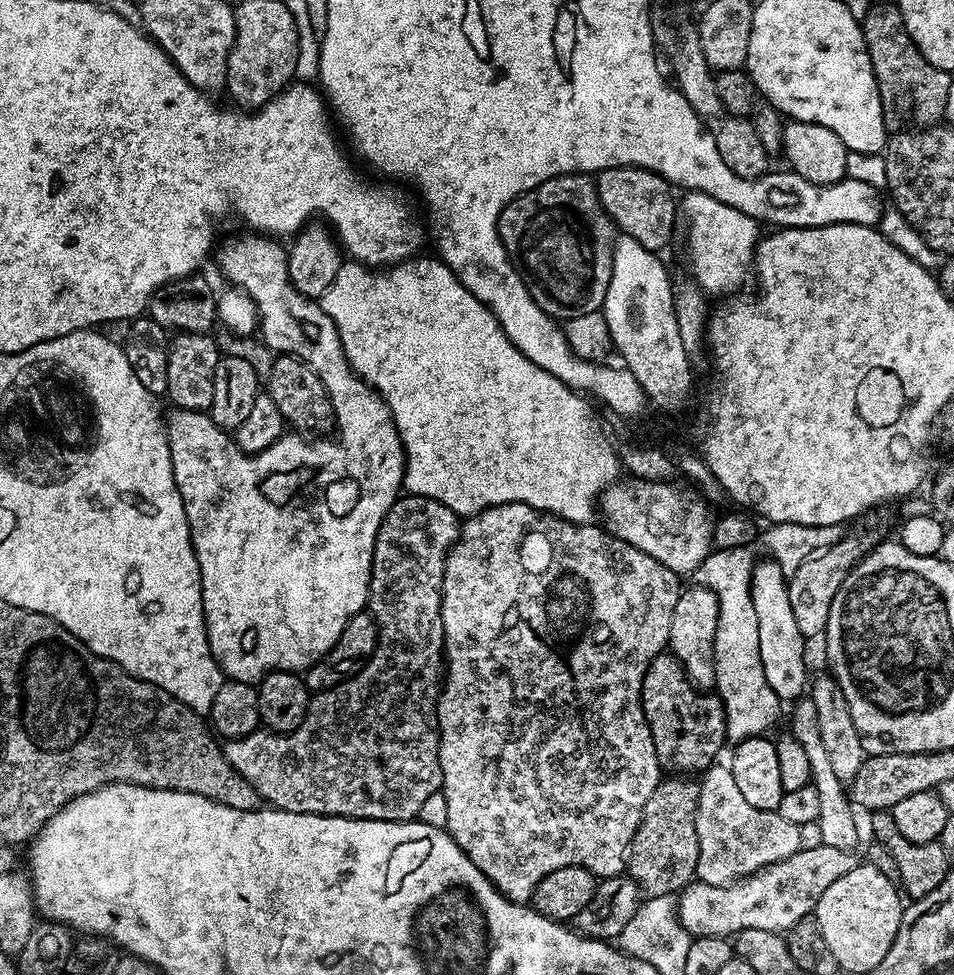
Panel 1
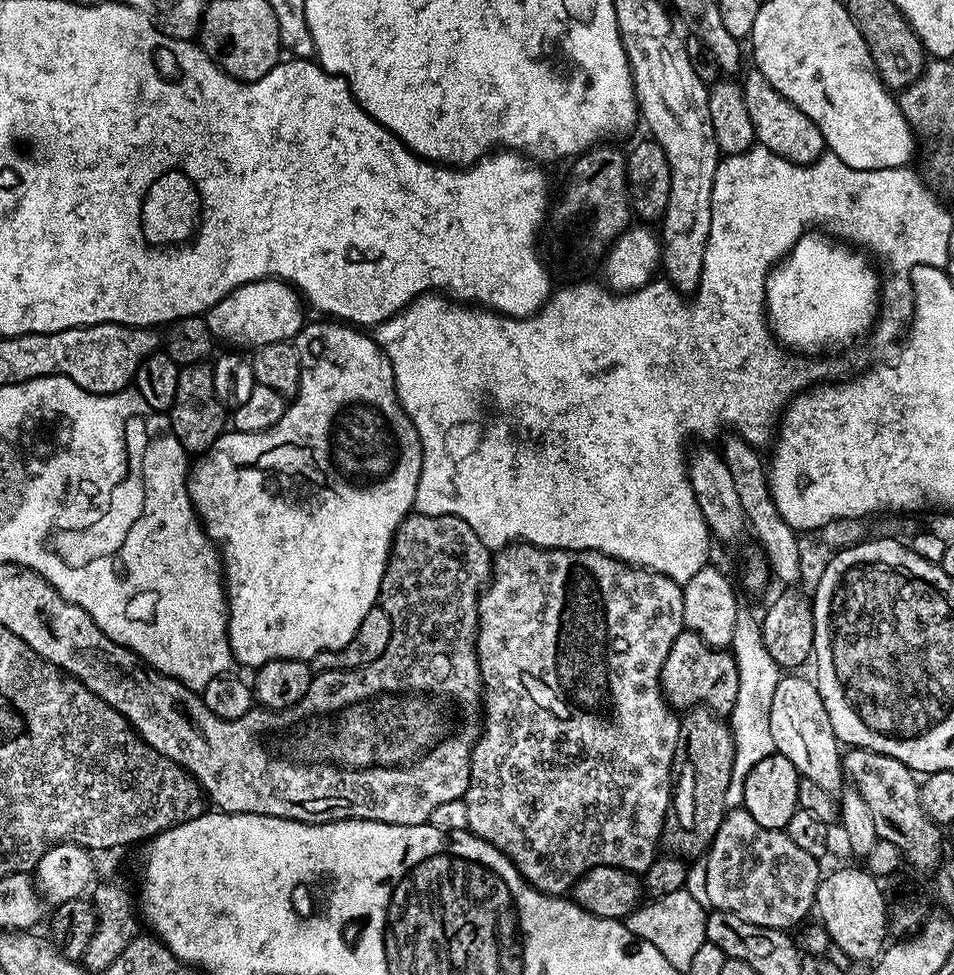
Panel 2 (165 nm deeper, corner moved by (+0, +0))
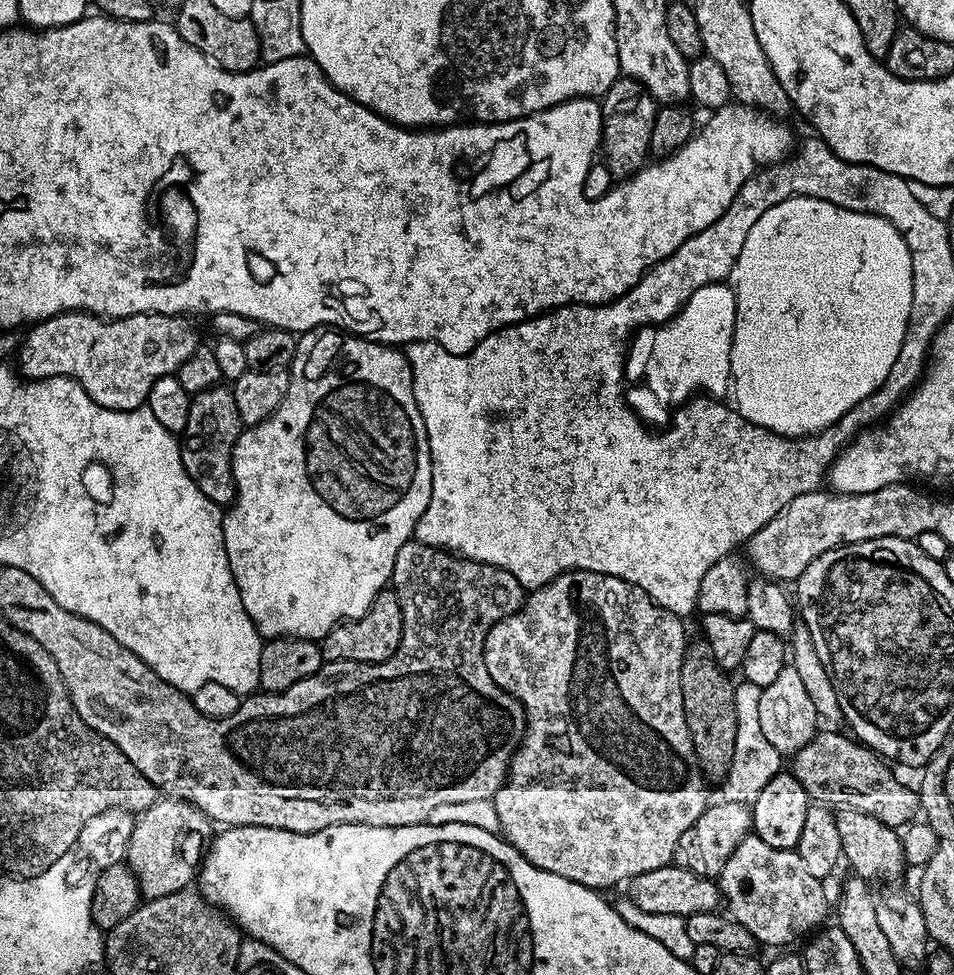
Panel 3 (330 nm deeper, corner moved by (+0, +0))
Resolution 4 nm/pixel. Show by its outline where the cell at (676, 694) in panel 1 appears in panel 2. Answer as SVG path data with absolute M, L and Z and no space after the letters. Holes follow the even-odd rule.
M685 630L674 638L674 646L670 646L670 654L666 654L660 687L664 689L664 699L673 709L703 706L717 714L728 714L734 702L738 702L738 666L731 651L711 648L701 636Z

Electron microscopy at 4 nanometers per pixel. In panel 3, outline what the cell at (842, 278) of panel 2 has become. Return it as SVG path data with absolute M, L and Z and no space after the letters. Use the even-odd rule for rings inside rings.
M813 196L798 197L778 204L766 210L754 226L750 226L750 234L746 234L746 242L742 242L742 250L732 268L730 285L736 294L736 325L733 332L733 344L730 350L731 389L740 397L740 406L746 416L758 420L768 427L782 432L809 432L821 428L828 421L836 419L856 400L871 392L888 372L893 357L896 356L903 335L905 316L908 312L909 285L912 282L912 259L910 250L902 238L902 234L889 220L880 216L871 216L869 212L855 212L847 208L842 210L829 207L828 204L816 203Z

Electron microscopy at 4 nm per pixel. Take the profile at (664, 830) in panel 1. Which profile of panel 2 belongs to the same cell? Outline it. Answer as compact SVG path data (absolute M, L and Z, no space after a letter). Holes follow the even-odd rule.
M703 706L689 708L680 716L678 742L674 754L674 787L672 806L664 821L662 848L665 853L692 862L696 855L707 853L712 840L718 834L726 815L726 786L730 786L730 774L734 766L734 738L727 719Z

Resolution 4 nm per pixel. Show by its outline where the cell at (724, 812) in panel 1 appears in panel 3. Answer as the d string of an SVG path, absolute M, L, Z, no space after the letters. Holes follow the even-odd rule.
M755 834L747 836L738 846L738 850L730 854L726 866L722 866L718 883L723 903L726 908L728 904L727 911L732 919L746 926L753 941L759 943L761 940L764 944L792 944L799 936L807 937L813 930L819 929L825 923L824 915L830 911L830 905L823 894L821 881L814 878L814 874L807 872L800 855L791 848L769 846Z

